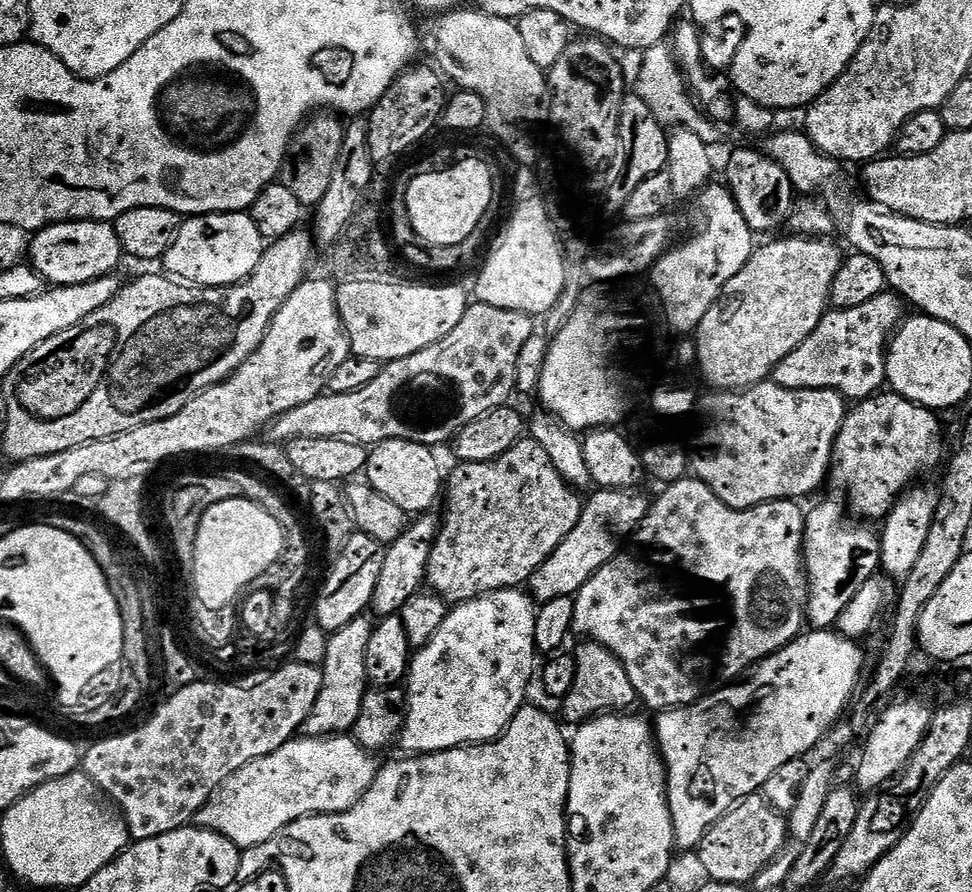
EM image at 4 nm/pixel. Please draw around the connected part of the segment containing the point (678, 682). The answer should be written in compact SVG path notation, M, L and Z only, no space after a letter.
M685 478L685 479L683 479L683 480L679 480L679 481L678 481L678 482L674 482L674 483L673 483L673 484L670 484L670 485L667 485L667 487L665 487L665 488L664 488L664 489L663 489L663 491L664 491L664 493L662 493L662 494L661 494L661 496L660 496L660 497L658 497L658 498L657 498L657 500L655 500L655 499L653 499L653 500L652 500L652 501L651 501L651 504L650 504L650 507L649 507L649 510L648 510L648 513L647 513L647 514L646 514L646 518L645 518L645 519L644 519L644 520L643 520L643 522L642 522L642 523L641 523L641 524L640 524L640 526L639 526L639 528L637 528L637 529L636 529L636 531L635 531L635 533L634 533L634 539L633 539L633 540L632 540L632 541L631 541L631 543L629 543L629 544L628 544L628 545L627 545L627 547L625 547L625 548L624 548L624 549L623 549L623 551L621 551L621 553L620 553L620 555L619 555L619 556L616 556L616 557L615 557L615 558L613 558L613 560L612 560L612 561L610 561L610 562L609 562L609 563L608 563L608 564L607 564L607 565L606 565L606 566L602 566L602 567L601 567L601 568L599 568L599 569L598 569L598 571L597 571L597 572L596 572L596 573L594 573L594 575L593 575L593 576L592 576L592 577L590 577L590 579L588 579L588 581L587 581L587 582L586 582L586 586L582 586L582 587L581 587L581 588L580 588L580 590L579 590L579 592L577 592L577 593L576 593L576 595L575 595L575 597L574 597L574 599L575 599L575 602L576 602L576 609L575 609L575 610L574 610L574 622L573 622L573 623L572 623L572 632L573 632L573 633L575 633L575 635L577 635L577 634L578 634L578 635L580 635L580 638L583 638L583 639L584 639L584 640L593 640L593 641L594 641L594 642L598 642L598 643L599 643L599 644L601 644L601 645L602 645L602 646L604 646L604 647L606 647L606 648L608 648L608 649L609 649L609 650L610 650L610 654L614 654L614 658L618 658L618 662L622 662L622 666L626 666L626 674L630 674L630 682L634 682L634 690L635 690L635 691L636 691L636 694L637 694L637 697L638 697L638 700L639 700L639 703L640 703L640 704L641 704L641 705L642 705L642 704L643 704L643 703L644 703L644 704L645 704L645 706L646 706L646 707L648 707L648 708L653 708L653 710L654 710L654 711L653 711L653 713L656 713L656 714L659 714L659 713L662 713L662 712L666 712L666 711L668 711L668 709L670 709L670 708L687 708L687 707L688 707L688 705L689 705L689 704L695 704L695 703L696 703L696 701L698 701L698 700L702 700L702 699L704 699L704 697L705 697L705 696L707 696L707 695L709 695L709 694L711 694L711 693L713 693L713 692L715 692L715 691L716 691L716 689L718 689L718 688L723 688L723 687L725 687L725 686L727 686L727 685L729 685L729 684L731 684L731 683L733 683L733 682L736 682L736 681L739 681L739 680L740 680L740 679L741 679L741 677L743 677L743 676L744 676L744 675L745 675L745 673L747 673L747 672L748 672L748 671L749 671L749 669L751 669L751 668L752 668L752 667L753 667L753 666L755 666L755 665L757 665L757 664L759 664L759 663L760 663L760 661L762 661L762 660L765 660L765 658L766 658L766 657L767 657L767 656L772 656L772 655L773 655L773 654L775 654L775 653L776 653L776 652L777 652L777 651L778 651L778 650L782 650L782 649L783 649L783 648L784 648L784 647L785 647L785 646L786 646L786 645L787 645L787 644L789 644L789 643L790 643L790 642L791 642L791 640L795 640L795 639L796 639L796 637L797 637L797 636L799 636L799 635L801 635L801 633L803 633L803 632L804 632L804 631L805 631L805 628L806 628L806 613L807 613L807 610L808 610L808 578L807 578L807 576L805 576L805 574L804 574L804 554L803 554L803 550L804 550L804 517L805 517L805 515L806 515L806 512L805 512L805 509L803 509L803 510L802 510L802 509L800 509L800 508L799 508L799 507L800 507L800 506L801 506L801 505L800 505L800 504L799 504L799 503L797 503L797 501L794 501L794 500L773 500L773 501L772 501L772 503L770 503L770 504L759 504L759 505L758 505L758 506L754 506L754 507L753 507L753 508L742 508L742 509L738 509L738 508L731 508L731 507L730 507L730 506L726 506L726 502L722 502L722 498L718 498L718 494L714 494L714 490L710 490L710 486L706 486L706 482L702 482L702 481L701 481L701 480L697 480L697 479L695 479L695 478Z

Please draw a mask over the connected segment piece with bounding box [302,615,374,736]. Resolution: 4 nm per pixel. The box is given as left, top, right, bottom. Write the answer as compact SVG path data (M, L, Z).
M367 615L354 618L354 622L346 622L346 626L342 626L337 632L331 633L328 637L328 645L326 646L326 658L322 665L324 673L324 685L318 694L318 702L314 702L314 710L306 718L302 732L306 736L338 736L348 734L355 729L358 722L358 714L362 710L362 702L364 701L364 693L369 691L370 685L366 678L366 646L370 642L370 634L372 633L373 621L368 621Z

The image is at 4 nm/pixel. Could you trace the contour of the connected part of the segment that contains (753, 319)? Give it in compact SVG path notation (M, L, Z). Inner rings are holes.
M785 235L785 240L776 240L780 238L772 238L769 244L764 244L753 251L750 262L746 262L746 266L742 266L742 270L738 274L734 274L734 278L730 278L726 295L718 302L714 302L714 306L710 306L710 310L706 313L706 318L702 318L702 322L697 326L694 333L694 343L696 346L696 363L695 367L700 368L700 376L709 384L709 389L719 390L721 392L739 392L745 388L752 388L756 384L763 384L771 377L772 371L778 366L778 362L782 362L782 358L786 358L786 354L793 352L802 342L806 342L806 338L810 338L810 334L818 326L818 322L829 311L830 301L832 298L832 287L834 286L834 278L838 274L838 270L845 262L845 253L840 253L840 248L828 238L813 238L810 236L794 236Z

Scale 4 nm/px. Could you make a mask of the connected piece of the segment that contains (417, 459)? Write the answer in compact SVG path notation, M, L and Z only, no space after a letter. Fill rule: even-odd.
M387 440L375 445L368 453L366 482L382 498L390 498L390 502L402 506L409 514L424 514L429 511L432 503L439 501L442 496L442 472L440 464L431 447L409 440Z

